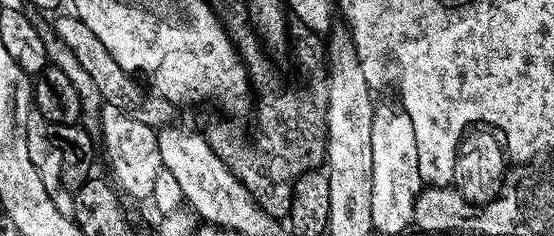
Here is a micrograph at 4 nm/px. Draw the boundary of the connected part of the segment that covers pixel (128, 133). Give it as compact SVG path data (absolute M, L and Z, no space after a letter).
M108 103L101 106L98 122L100 122L100 133L104 137L115 184L123 194L128 193L134 199L149 200L153 193L154 182L157 181L157 175L163 170L161 153L158 152L157 130L132 119Z

